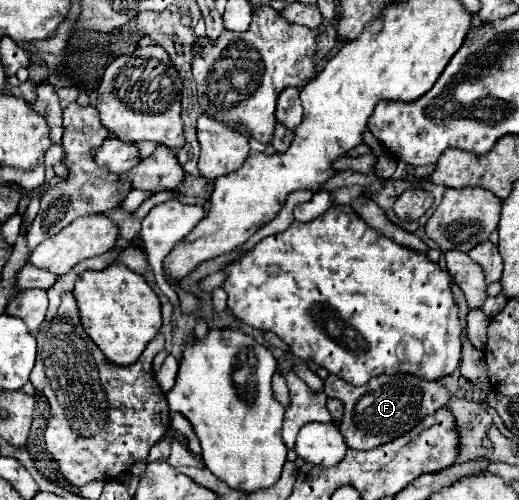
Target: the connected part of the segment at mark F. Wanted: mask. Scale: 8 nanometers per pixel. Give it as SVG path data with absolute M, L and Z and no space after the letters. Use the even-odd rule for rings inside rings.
M328 374L324 380L324 392L328 398L338 398L344 404L344 416L338 424L340 434L346 444L356 450L372 450L380 444L388 444L394 438L404 436L428 414L446 406L450 394L440 382L420 380L412 374L392 374L392 376L374 376L364 386L352 386L340 380L334 374Z

